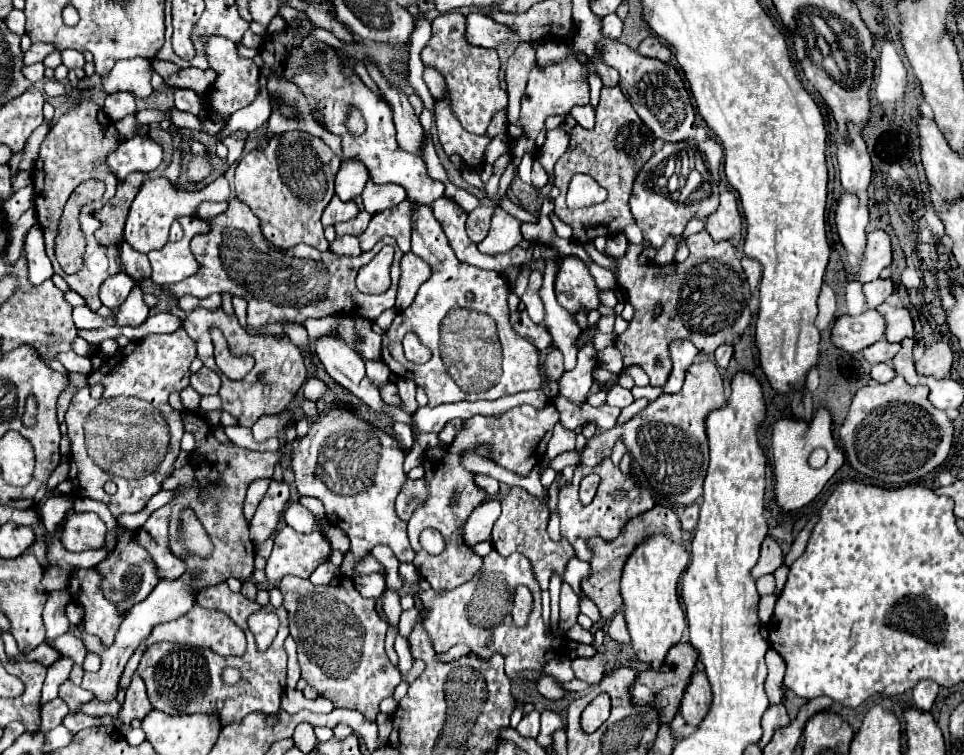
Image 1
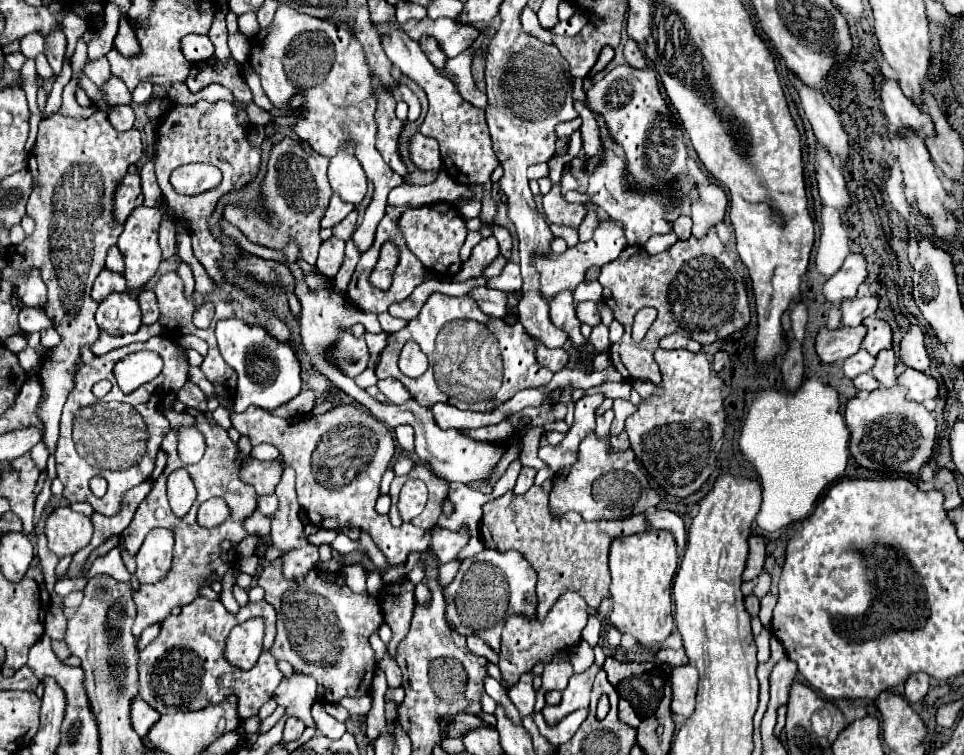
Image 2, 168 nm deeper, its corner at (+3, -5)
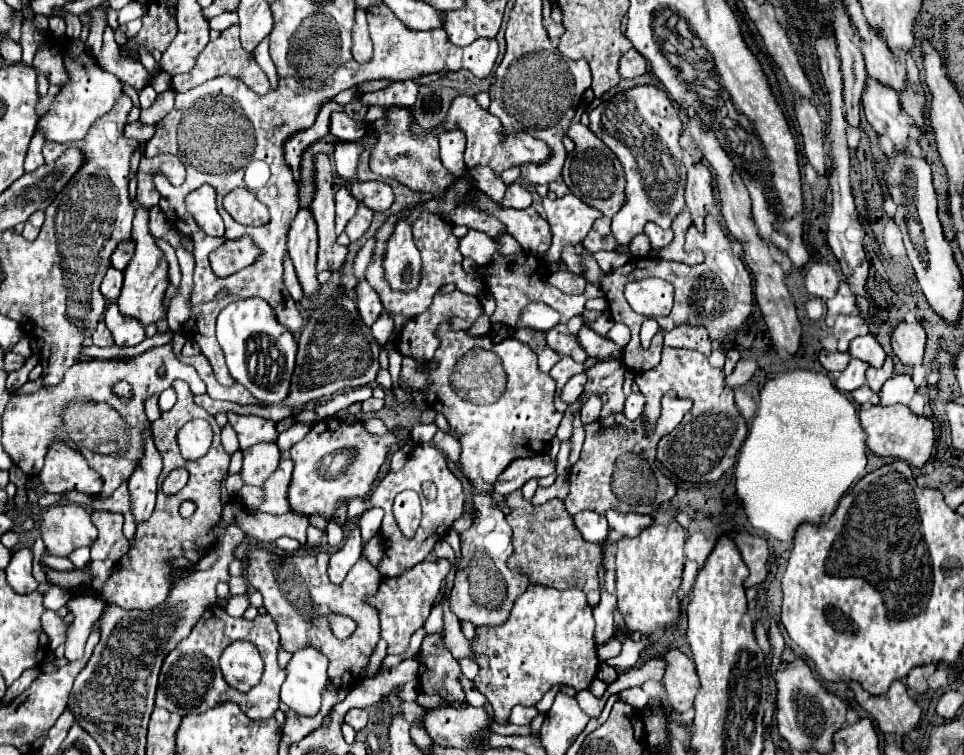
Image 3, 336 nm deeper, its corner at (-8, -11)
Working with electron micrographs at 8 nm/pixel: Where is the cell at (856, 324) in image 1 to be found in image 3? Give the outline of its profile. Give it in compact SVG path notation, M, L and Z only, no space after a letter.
M821 351L819 353L819 363L823 365L823 369L831 371L831 373L839 373L843 371L843 367L847 367L847 359L851 359L849 353L829 353L829 351Z

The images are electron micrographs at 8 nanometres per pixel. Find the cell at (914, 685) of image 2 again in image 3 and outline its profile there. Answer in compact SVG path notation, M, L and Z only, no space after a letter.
M925 663L925 665L913 667L907 673L907 685L909 687L915 687L919 693L923 693L927 689L927 679L933 675L933 671L935 671L935 665L933 663Z

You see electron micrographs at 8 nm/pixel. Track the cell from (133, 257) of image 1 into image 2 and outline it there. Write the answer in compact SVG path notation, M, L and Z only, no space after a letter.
M112 247L108 249L108 257L106 257L106 269L114 271L114 273L120 273L124 275L124 257L120 255L120 249L118 247Z

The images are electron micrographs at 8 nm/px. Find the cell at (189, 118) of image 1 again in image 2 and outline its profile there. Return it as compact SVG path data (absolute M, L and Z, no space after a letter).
M112 77L100 91L106 95L108 103L112 105L130 105L132 103L132 93L128 93L128 87L120 77Z

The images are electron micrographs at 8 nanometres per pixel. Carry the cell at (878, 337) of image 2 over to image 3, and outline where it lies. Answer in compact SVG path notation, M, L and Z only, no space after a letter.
M863 335L863 337L855 337L851 347L849 347L851 357L861 359L865 363L869 363L869 367L881 367L885 361L885 351L881 349L879 341L873 335Z

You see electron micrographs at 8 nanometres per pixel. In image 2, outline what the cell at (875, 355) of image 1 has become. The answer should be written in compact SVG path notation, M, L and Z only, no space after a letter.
M860 349L856 355L852 355L852 357L848 357L848 359L844 361L842 369L844 369L844 375L846 375L846 377L854 379L856 375L870 371L870 369L874 367L874 363L876 363L876 357L872 357L868 351Z

